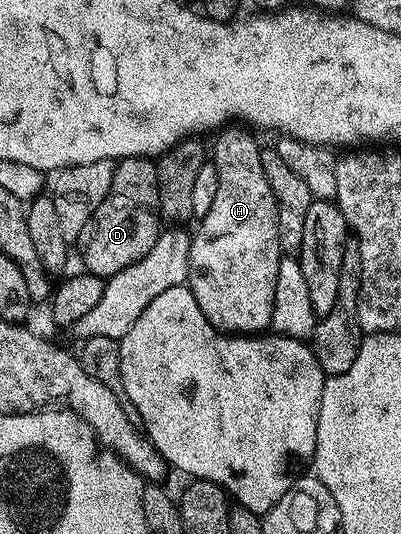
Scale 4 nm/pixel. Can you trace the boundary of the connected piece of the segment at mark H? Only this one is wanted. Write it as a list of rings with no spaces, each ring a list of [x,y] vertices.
[[[230,124],[213,135],[212,161],[218,170],[216,201],[208,208],[208,216],[197,223],[190,240],[190,276],[188,285],[200,312],[224,334],[257,336],[270,326],[272,300],[276,292],[278,262],[284,256],[278,245],[278,213],[272,188],[262,167],[263,147],[250,134],[249,129]]]

